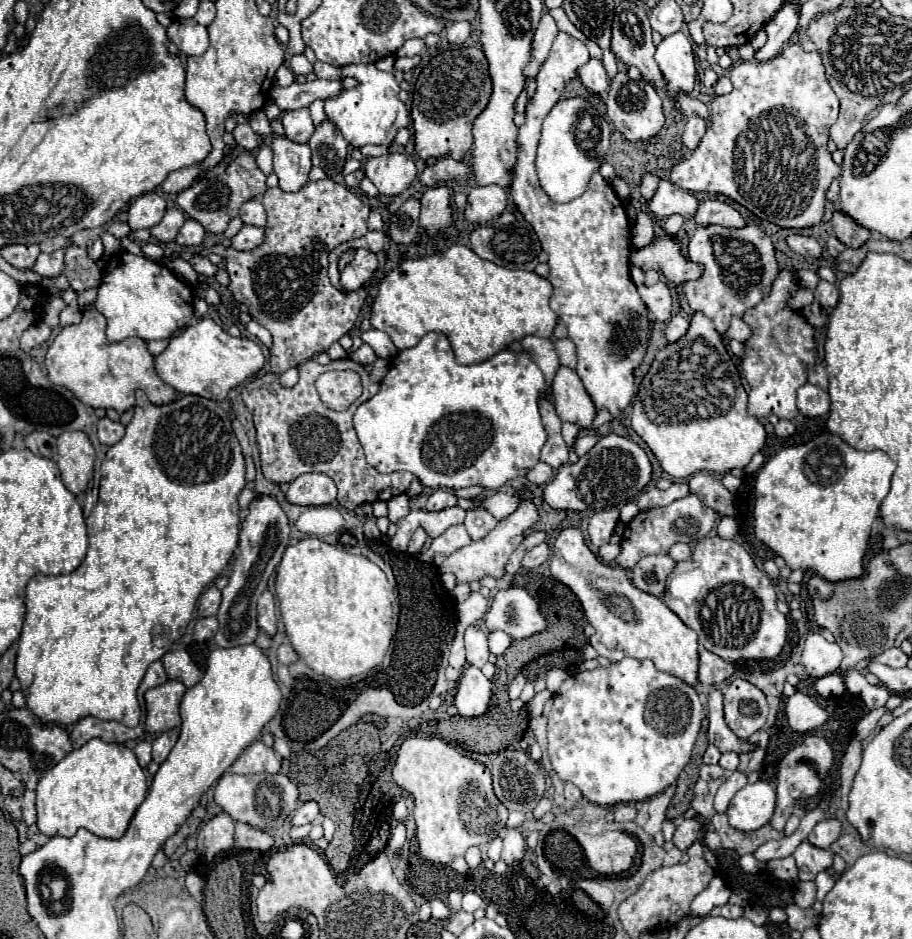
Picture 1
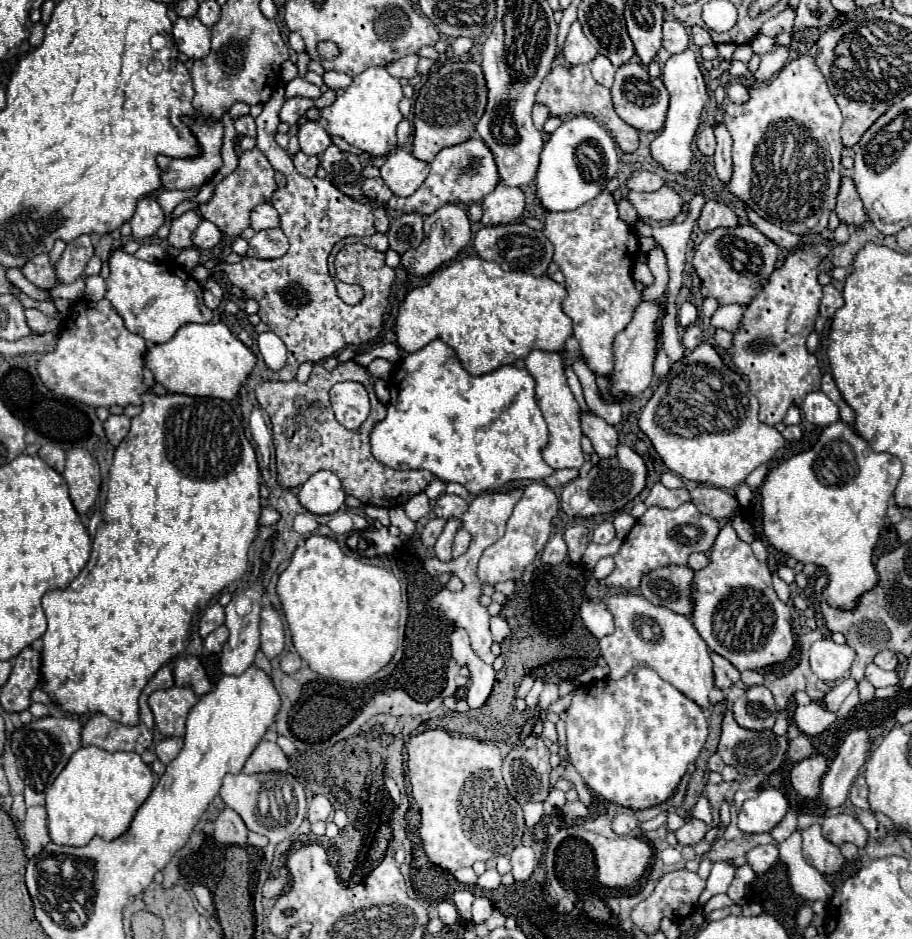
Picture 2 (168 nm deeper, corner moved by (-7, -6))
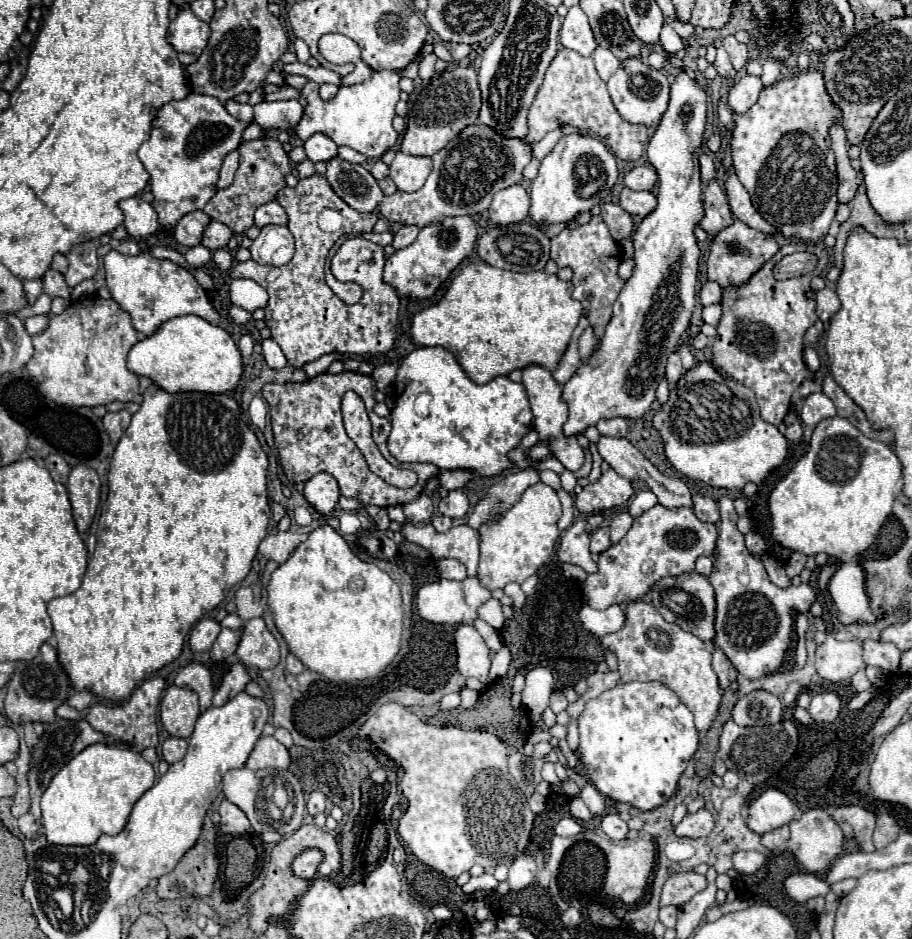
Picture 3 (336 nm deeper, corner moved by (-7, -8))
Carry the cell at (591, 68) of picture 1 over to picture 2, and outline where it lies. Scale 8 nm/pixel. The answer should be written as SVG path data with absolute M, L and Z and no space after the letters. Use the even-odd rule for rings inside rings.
M596 56L592 62L590 62L590 70L592 70L592 76L598 84L610 88L612 82L614 82L614 72L616 68L612 66L612 62L606 58L606 56Z

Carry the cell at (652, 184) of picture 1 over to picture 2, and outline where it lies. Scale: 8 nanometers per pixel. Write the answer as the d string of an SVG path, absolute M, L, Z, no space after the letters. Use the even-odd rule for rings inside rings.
M634 172L632 178L628 180L628 188L638 192L656 192L662 186L664 186L664 180L654 172Z

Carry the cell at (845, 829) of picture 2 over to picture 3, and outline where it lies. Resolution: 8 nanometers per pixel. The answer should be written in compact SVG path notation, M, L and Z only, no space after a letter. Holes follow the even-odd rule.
M848 804L848 806L834 806L830 808L830 814L834 816L834 820L840 822L848 822L854 828L854 836L860 842L864 852L874 852L874 844L872 844L872 832L874 832L874 822L876 822L876 814L856 806L856 804Z

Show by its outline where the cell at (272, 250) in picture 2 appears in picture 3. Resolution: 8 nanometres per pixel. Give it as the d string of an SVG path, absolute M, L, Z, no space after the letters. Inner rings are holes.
M264 226L252 242L250 252L258 264L284 266L294 256L294 236L286 226Z

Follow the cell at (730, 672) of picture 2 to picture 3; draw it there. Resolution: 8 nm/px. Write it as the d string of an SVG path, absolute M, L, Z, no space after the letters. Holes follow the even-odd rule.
M720 648L714 650L712 668L714 668L714 672L718 674L718 680L720 680L720 686L722 686L722 688L728 688L730 682L736 680L736 676L738 676L738 674L736 674L736 668L732 666L732 662L726 658L726 654L724 654Z

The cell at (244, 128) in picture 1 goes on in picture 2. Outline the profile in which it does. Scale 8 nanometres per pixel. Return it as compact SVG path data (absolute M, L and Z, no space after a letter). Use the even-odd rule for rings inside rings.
M242 116L242 118L234 120L234 128L236 128L238 134L250 136L250 138L256 136L256 124L254 124L254 118L252 116Z

